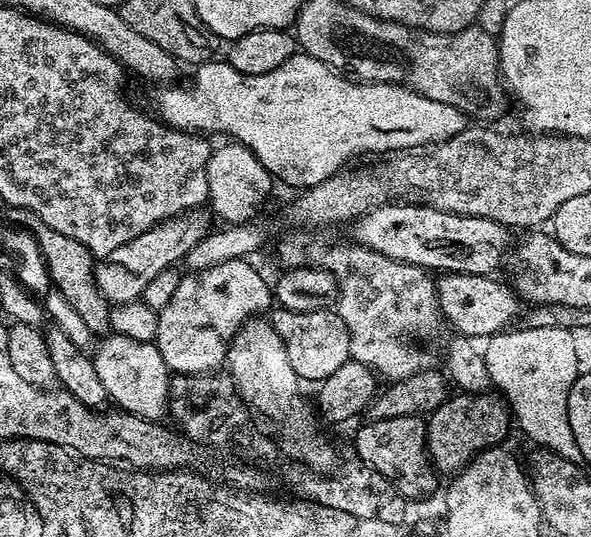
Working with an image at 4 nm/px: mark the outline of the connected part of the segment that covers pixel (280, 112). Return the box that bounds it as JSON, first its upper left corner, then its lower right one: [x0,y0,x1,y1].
[156,53,466,189]

